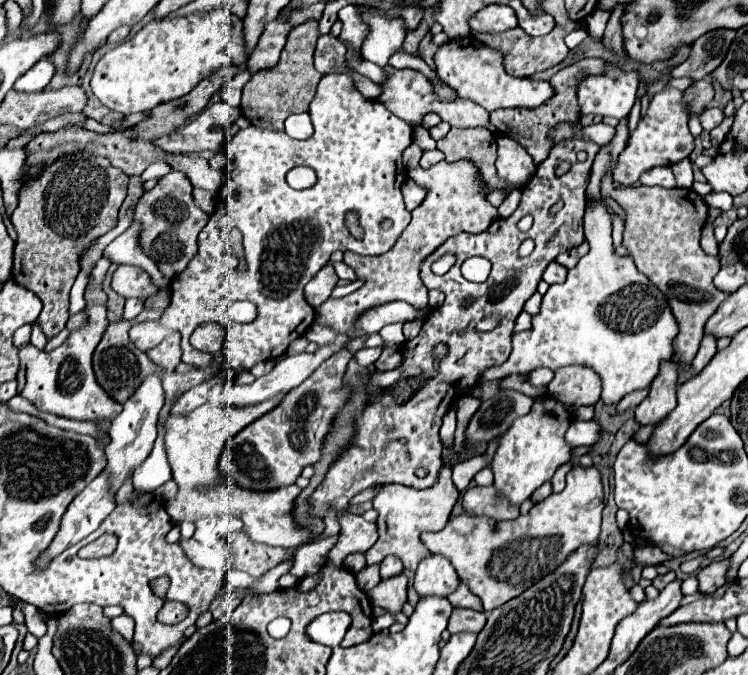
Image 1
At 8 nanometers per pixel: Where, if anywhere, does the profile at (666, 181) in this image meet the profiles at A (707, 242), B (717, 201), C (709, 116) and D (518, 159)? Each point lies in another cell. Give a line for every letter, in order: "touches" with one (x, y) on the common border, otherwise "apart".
A: apart
B: apart
C: apart
D: apart

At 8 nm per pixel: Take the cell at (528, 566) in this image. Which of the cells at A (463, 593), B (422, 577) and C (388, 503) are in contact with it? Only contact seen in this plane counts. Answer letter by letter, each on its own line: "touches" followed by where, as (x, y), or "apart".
A: touches (473, 594)
B: touches (451, 563)
C: touches (431, 532)

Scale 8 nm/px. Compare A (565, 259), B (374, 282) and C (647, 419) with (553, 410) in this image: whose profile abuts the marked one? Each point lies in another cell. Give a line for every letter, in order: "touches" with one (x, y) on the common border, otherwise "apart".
A: apart
B: apart
C: apart

